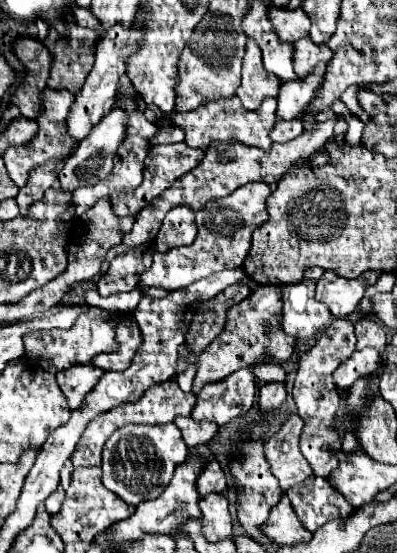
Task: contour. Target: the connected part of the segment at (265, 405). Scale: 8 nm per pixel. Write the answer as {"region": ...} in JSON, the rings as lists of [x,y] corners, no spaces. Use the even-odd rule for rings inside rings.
{"region":[[[265,383],[259,389],[259,413],[267,415],[271,411],[277,411],[283,405],[285,395],[287,395],[285,385],[281,385],[281,383]]]}

